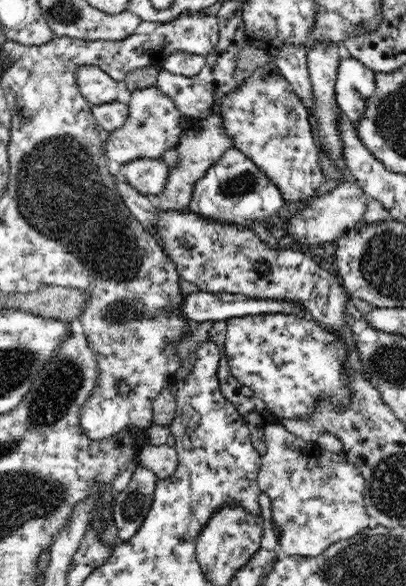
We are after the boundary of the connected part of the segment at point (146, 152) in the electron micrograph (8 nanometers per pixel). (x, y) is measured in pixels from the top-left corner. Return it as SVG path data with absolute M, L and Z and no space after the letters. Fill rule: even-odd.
M156 86L133 91L127 109L129 117L125 123L109 133L108 139L102 145L108 161L117 161L123 165L137 158L160 159L166 150L176 147L179 136L185 131L179 120L183 115L177 111L174 101L161 93Z

